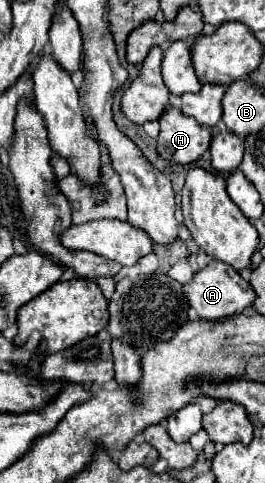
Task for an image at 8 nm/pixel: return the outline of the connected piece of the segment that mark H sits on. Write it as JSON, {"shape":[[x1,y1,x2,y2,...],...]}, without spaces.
{"shape":[[168,107,160,117,158,153,170,163,188,165,198,161,210,149,210,141,212,129,184,117,176,107]]}

